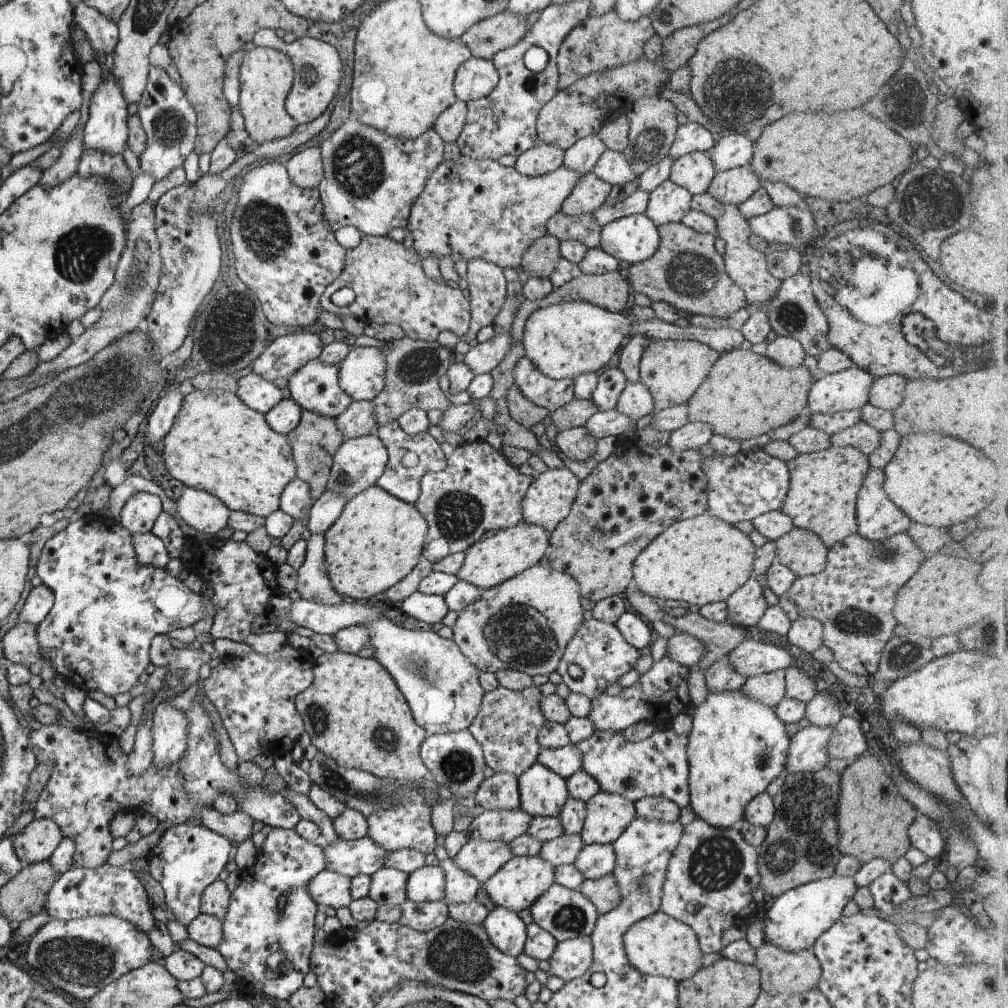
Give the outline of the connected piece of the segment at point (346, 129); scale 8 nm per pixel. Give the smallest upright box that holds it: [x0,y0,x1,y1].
[317,115,445,236]

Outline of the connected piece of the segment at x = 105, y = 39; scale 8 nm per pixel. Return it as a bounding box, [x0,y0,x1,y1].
[74,2,119,54]

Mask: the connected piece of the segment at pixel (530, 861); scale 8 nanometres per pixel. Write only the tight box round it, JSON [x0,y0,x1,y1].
[482,857,555,912]

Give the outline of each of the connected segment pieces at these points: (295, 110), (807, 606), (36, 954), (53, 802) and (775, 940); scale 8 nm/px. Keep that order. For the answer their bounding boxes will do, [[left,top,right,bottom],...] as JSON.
[[254,30,342,125],[784,532,928,676],[27,915,152,1003],[30,722,253,869],[765,874,857,953]]

